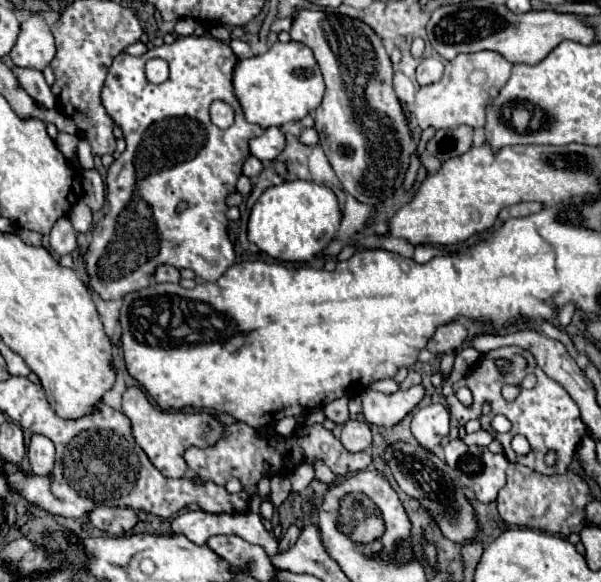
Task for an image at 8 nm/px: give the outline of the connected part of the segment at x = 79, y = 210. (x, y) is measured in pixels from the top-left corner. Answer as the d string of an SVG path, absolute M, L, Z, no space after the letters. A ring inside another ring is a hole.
M78 201L70 209L68 217L70 217L70 221L72 221L72 225L74 225L74 229L78 233L86 233L90 229L90 225L92 225L92 211L88 209L88 205L84 201Z

